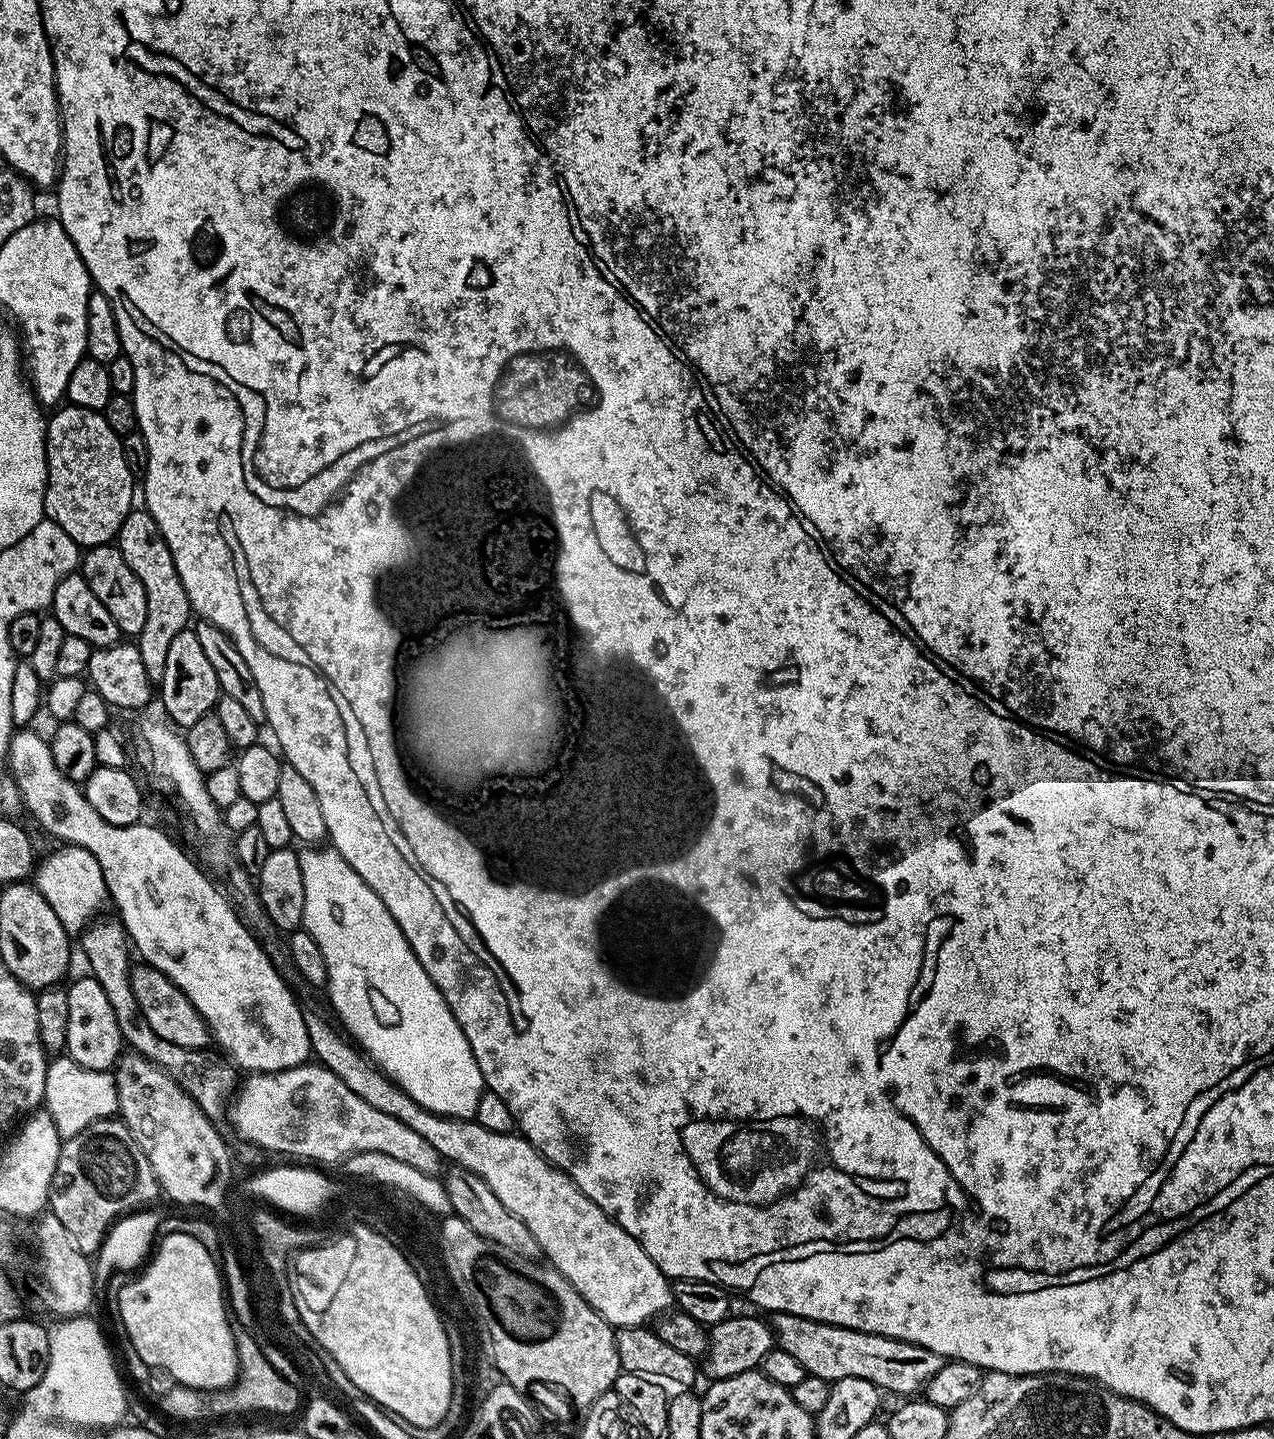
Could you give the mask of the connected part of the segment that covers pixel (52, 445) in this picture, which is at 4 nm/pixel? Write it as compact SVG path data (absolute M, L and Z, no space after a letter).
M73 404L60 406L47 417L46 458L48 481L44 491L44 514L74 542L85 549L115 541L129 512L133 511L134 477L122 450L122 437L110 428L103 412Z

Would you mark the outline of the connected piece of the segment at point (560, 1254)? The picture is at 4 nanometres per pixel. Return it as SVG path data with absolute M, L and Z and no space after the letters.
M310 1006L304 1008L304 1021L312 1047L311 1055L342 1078L362 1102L370 1102L374 1110L382 1110L382 1114L406 1122L406 1126L422 1134L422 1138L426 1138L445 1161L452 1160L448 1162L455 1167L478 1174L478 1178L498 1194L498 1202L502 1202L510 1214L526 1222L526 1230L534 1234L543 1259L568 1279L570 1286L582 1294L584 1301L607 1324L617 1329L639 1328L673 1307L673 1285L669 1277L658 1270L644 1247L590 1202L571 1178L562 1169L555 1168L523 1135L515 1131L486 1130L486 1126L476 1123L475 1119L440 1116L426 1110L392 1083L339 1031L336 1033Z

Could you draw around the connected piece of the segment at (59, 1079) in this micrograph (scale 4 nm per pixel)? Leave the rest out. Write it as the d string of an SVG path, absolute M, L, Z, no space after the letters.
M60 1054L49 1063L46 1070L46 1090L43 1107L54 1118L61 1141L70 1139L74 1134L82 1134L90 1122L107 1120L118 1112L118 1090L116 1077L111 1071L90 1070L74 1062L67 1054Z

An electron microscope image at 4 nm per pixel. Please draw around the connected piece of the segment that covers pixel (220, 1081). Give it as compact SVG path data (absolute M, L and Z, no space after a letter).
M104 919L93 920L79 933L78 939L85 958L92 960L90 974L99 982L102 990L106 990L106 998L110 998L110 1006L114 1006L114 1018L118 1018L121 1041L127 1047L129 1044L132 1047L129 1049L133 1053L142 1055L150 1062L167 1070L210 1118L217 1118L216 1116L222 1115L223 1112L225 1115L238 1088L237 1069L215 1051L174 1046L174 1042L166 1042L166 1038L158 1038L158 1034L150 1030L150 1022L146 1022L146 1014L142 1014L142 1006L138 1006L138 998L134 998L134 990L130 986L132 964L130 959L128 960L128 952L130 953L128 934L124 931L124 926L119 919Z

